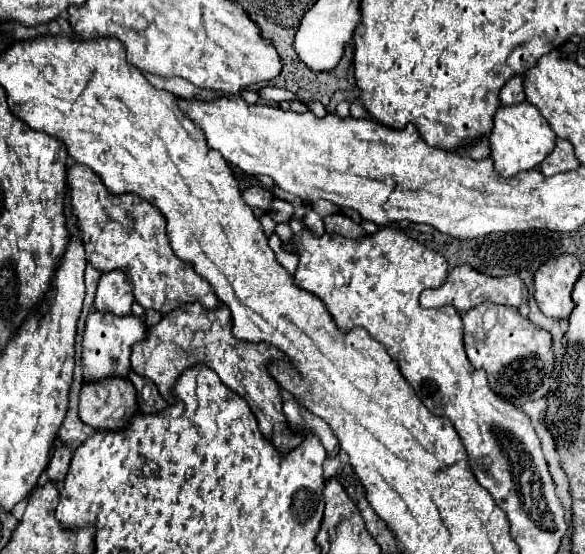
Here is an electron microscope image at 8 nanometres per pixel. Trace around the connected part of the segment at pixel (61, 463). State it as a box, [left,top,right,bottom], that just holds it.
[47,446,71,484]

